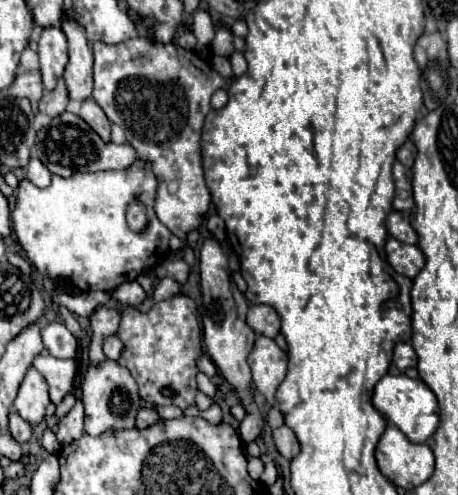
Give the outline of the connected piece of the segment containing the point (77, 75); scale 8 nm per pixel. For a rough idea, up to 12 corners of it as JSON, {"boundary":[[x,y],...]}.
{"boundary":[[65,19],[69,63],[63,73],[69,99],[93,91],[93,53],[85,29]]}

